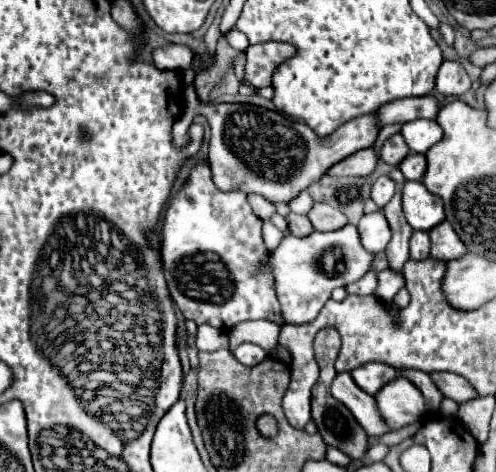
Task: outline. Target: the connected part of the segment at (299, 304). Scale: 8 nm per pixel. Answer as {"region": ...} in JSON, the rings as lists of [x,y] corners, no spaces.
{"region":[[[348,224],[334,232],[314,232],[306,238],[286,236],[270,256],[276,278],[276,294],[282,304],[286,324],[306,324],[318,316],[332,290],[360,280],[372,266],[374,254],[360,244],[358,228]]]}

